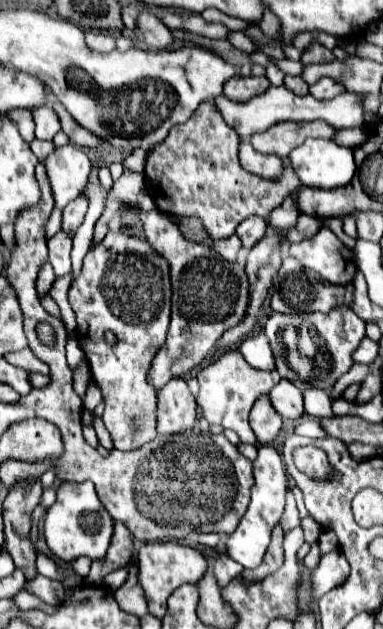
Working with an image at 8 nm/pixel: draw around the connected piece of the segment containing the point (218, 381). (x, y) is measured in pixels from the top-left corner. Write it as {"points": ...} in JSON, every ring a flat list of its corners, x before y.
{"points":[[238,349,226,351,224,355,216,357,204,371,200,371,200,375,198,375,200,393,196,397,196,403,202,409,202,415,210,423,236,431,242,443,256,445,258,441,256,441,254,431,248,425,248,413,250,413,254,401,258,399,258,395,268,393,278,381,280,381,278,371,262,371,262,369,252,367]]}

